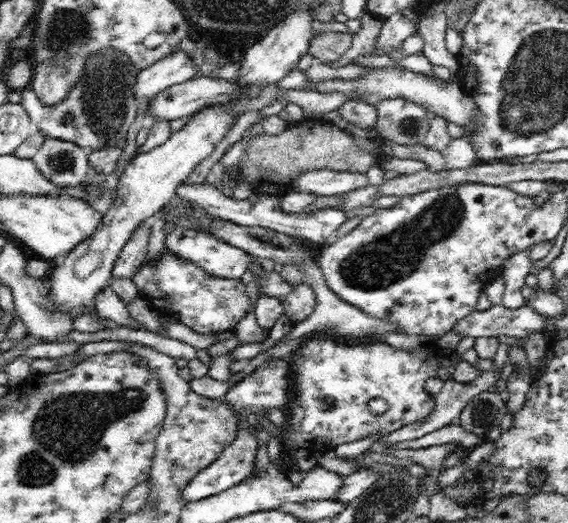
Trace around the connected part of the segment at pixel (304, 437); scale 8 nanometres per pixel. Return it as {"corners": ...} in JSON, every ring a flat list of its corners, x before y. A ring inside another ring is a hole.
{"corners":[[322,333,317,334,316,337,310,337,305,343,300,343,298,351,295,353,293,359,296,359,296,389,295,389,295,398,292,399,292,409,288,411,288,416,285,421,285,428,287,429,286,435,287,438,283,440,283,444,288,445,290,449,307,449,313,456,316,452,322,452,332,450,336,448,341,443,350,443,350,441,358,441,358,439,364,439,371,434,380,433,381,436,388,435,392,431,396,431,405,425,410,425,411,423,423,420,435,406,435,396,426,392,425,383,430,379,430,377,437,377,437,365,443,350,440,346,436,344,424,345,424,347,418,347,421,349,414,349,411,351,402,351,395,349,386,342,369,342,367,344,356,344,349,345,346,343,339,343,334,341,334,337,331,337,330,334],[378,398,385,399,388,408,382,415,373,415,368,409,368,401]]}

